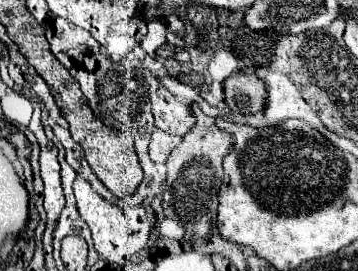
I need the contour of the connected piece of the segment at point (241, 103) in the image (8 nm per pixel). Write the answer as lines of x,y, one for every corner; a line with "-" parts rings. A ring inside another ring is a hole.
233,73
223,81
225,103
233,113
257,113
265,107
265,83
253,73

